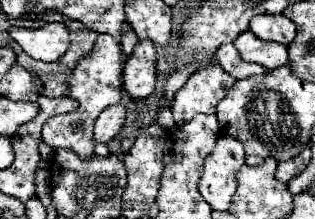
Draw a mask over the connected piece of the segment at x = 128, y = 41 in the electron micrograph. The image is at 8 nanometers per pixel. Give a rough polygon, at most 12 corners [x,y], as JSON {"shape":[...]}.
{"shape":[[123,27],[123,51],[131,55],[137,45],[133,29]]}

